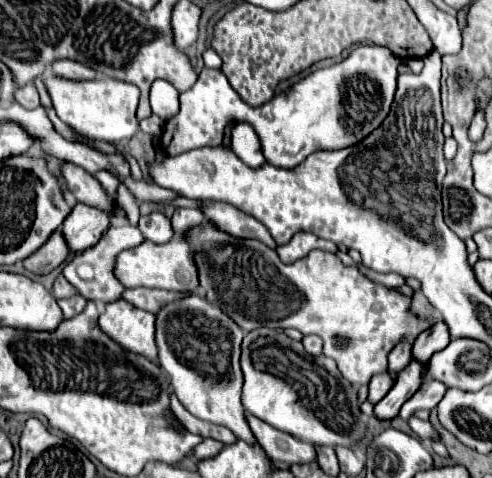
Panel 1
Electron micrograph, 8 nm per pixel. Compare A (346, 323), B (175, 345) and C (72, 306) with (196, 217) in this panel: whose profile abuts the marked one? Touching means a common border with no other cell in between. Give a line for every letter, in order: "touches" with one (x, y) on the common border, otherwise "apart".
A: touches (195, 226)
B: apart
C: apart

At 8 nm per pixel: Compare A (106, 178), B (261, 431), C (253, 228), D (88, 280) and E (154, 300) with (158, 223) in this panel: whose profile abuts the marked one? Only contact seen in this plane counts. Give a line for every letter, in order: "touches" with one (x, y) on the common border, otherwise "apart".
A: apart
B: apart
C: apart
D: touches (141, 232)
E: apart

